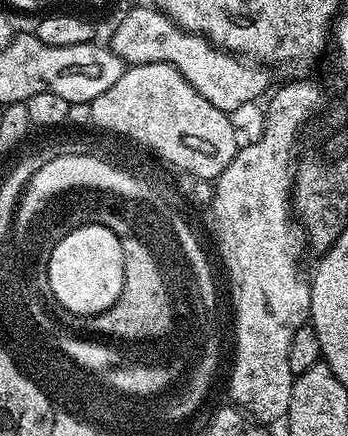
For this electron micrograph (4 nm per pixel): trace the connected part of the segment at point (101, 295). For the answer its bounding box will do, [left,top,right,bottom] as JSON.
[47,225,124,317]

